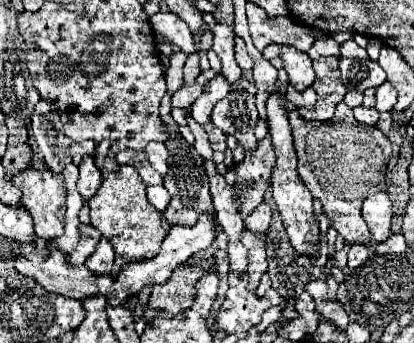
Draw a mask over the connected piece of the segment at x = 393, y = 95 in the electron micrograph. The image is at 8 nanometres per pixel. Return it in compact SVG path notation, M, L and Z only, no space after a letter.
M389 82L381 84L377 88L377 104L375 104L375 108L379 112L391 112L393 106L395 106L395 102L397 102L397 90Z

